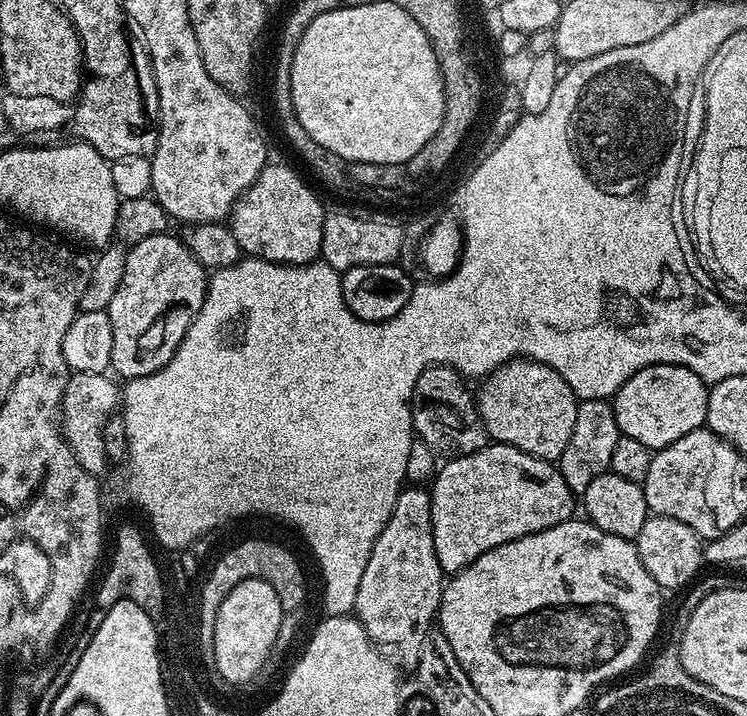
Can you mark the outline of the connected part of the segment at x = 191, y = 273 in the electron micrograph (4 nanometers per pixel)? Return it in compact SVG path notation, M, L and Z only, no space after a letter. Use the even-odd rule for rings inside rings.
M163 232L142 238L127 249L122 282L118 282L118 290L114 290L114 298L110 298L106 309L110 330L114 330L110 368L117 377L124 376L125 381L149 376L168 365L208 289L209 273L200 259L179 235L172 235Z

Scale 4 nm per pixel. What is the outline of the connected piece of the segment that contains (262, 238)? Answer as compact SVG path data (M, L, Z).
M269 162L233 204L230 227L241 253L275 264L311 264L320 256L326 208L288 164Z

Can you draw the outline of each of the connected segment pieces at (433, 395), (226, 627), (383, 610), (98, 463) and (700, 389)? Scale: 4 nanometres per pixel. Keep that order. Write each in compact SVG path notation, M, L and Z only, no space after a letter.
M436 364L433 368L422 370L422 374L418 378L418 382L412 391L412 431L419 440L424 442L426 446L430 446L432 451L437 454L443 454L445 457L465 456L466 454L474 454L478 450L482 450L490 442L490 437L486 426L480 420L480 415L476 409L476 401L473 393L468 393L468 388L464 384L460 373L454 371L453 368L446 364Z
M261 580L238 582L230 594L218 606L214 622L214 662L218 663L228 686L244 686L244 678L255 681L264 668L276 639L280 636L280 627L284 624L286 613L274 586Z
M401 487L398 502L394 502L394 510L382 534L378 534L378 542L374 542L370 562L366 562L366 570L362 570L354 615L373 644L387 650L401 665L404 663L412 670L433 627L434 617L439 613L441 591L442 573L434 550L429 489Z
M72 372L68 377L64 400L60 403L63 438L72 447L72 453L78 458L82 470L86 470L91 476L97 478L103 477L104 467L108 468L110 464L105 457L106 442L103 440L103 428L122 404L122 388L119 383L116 385L115 382L117 383L111 375L103 372Z
M655 364L638 370L611 397L614 418L621 436L634 438L642 446L659 450L678 442L686 434L705 427L709 385L694 370L673 364Z

